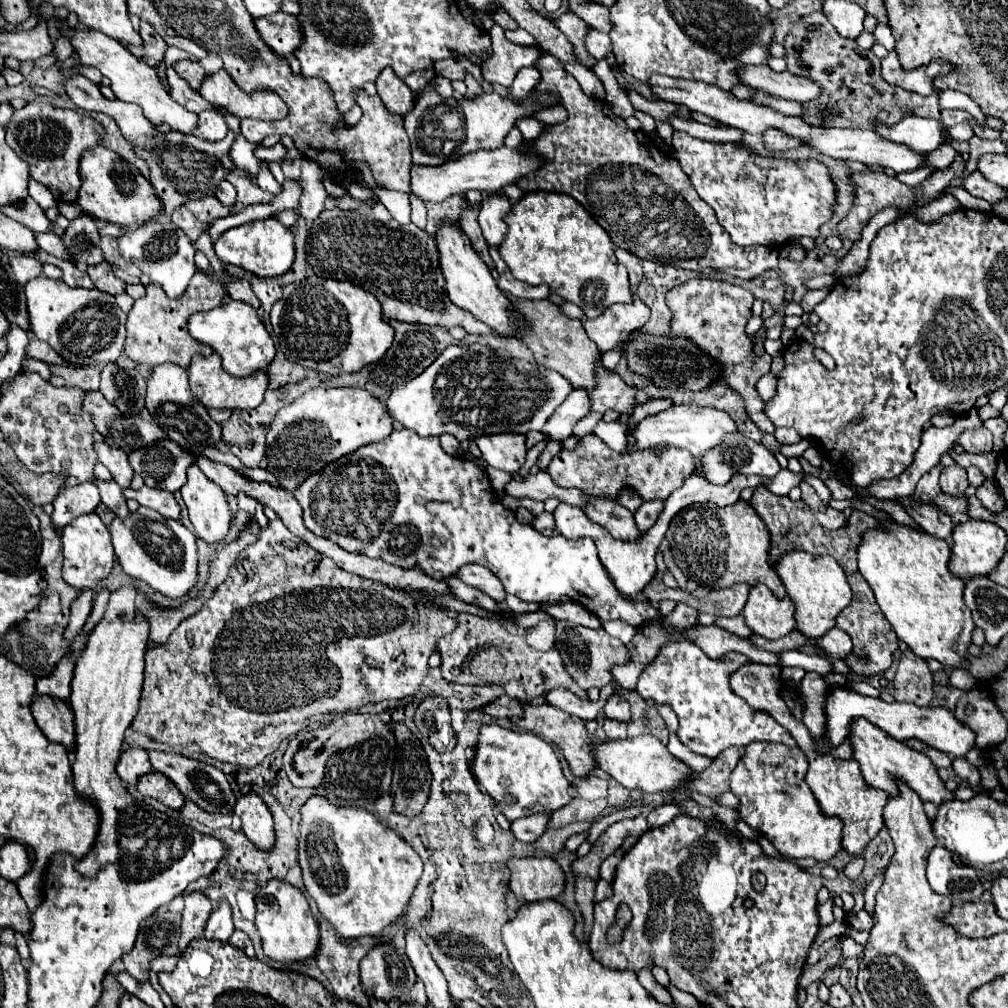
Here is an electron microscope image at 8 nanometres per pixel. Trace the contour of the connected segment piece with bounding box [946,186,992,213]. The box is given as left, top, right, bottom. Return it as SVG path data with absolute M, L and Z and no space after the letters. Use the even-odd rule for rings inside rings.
M950 186L946 188L946 192L950 192L955 196L964 209L992 213L992 205L990 203L987 203L984 199L973 197L960 186Z

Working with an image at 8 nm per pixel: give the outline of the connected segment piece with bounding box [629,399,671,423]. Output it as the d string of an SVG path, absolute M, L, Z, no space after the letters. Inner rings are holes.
M649 399L645 401L643 405L635 407L635 417L631 417L629 423L639 423L641 419L645 419L645 415L653 415L653 413L659 413L663 407L671 405L669 399Z

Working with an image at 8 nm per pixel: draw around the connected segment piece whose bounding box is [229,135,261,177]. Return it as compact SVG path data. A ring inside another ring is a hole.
M239 135L237 141L233 143L233 149L231 149L229 153L231 153L233 163L235 163L241 171L245 171L245 173L249 173L249 175L255 177L255 175L259 173L261 161L253 155L253 149L255 149L255 145L249 143L243 135Z

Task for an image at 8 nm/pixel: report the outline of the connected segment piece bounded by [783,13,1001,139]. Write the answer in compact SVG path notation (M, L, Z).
M809 13L803 15L787 33L785 37L785 61L787 71L811 77L821 87L821 99L813 99L813 103L803 103L803 113L799 119L805 119L813 125L831 125L835 119L841 121L841 127L847 129L869 129L869 123L881 121L881 123L897 123L897 119L903 119L907 113L917 117L933 117L943 119L945 125L957 125L967 121L973 125L976 136L982 139L1000 138L1001 133L988 126L981 128L963 109L941 109L939 107L939 93L941 89L933 89L929 97L915 95L909 91L901 91L899 87L893 87L881 79L881 59L873 55L873 51L861 49L855 41L843 39L835 27L829 23L829 19L823 13Z

